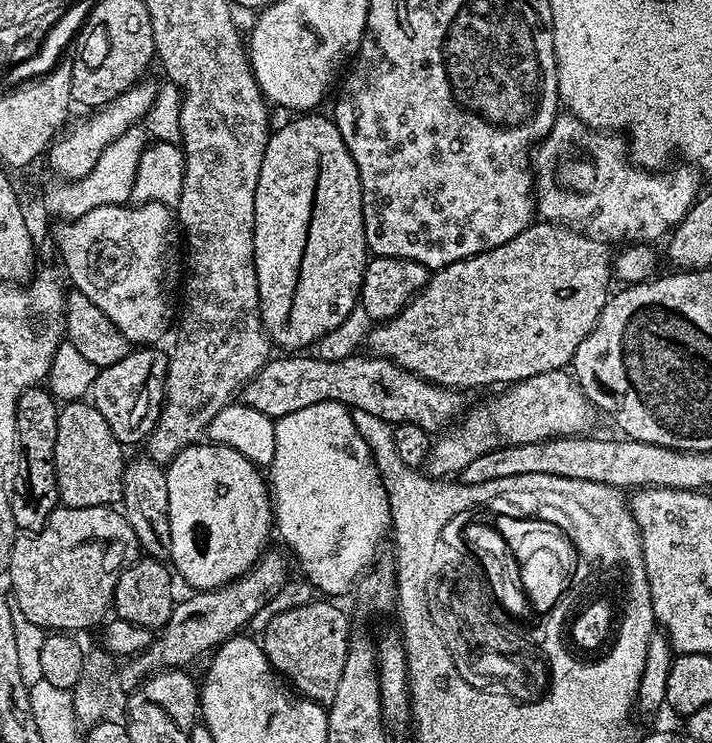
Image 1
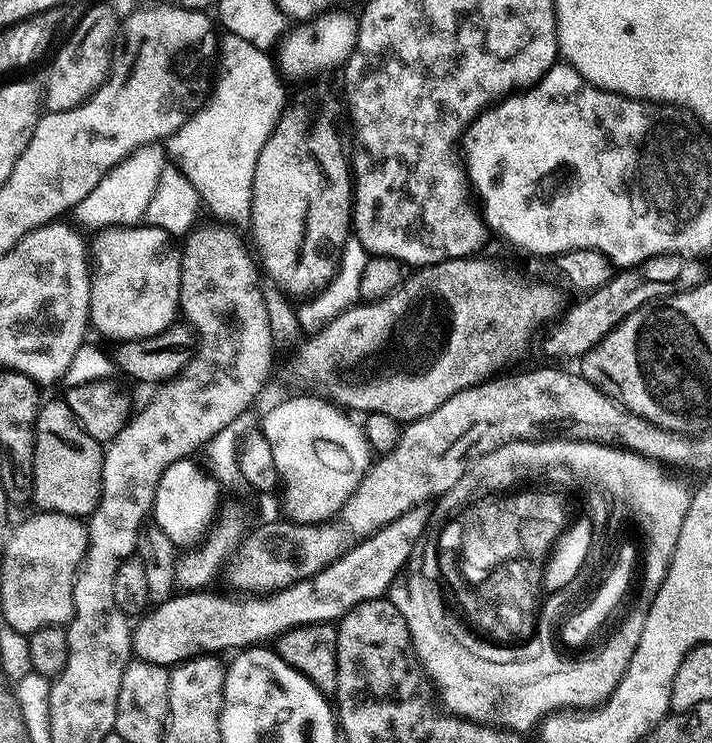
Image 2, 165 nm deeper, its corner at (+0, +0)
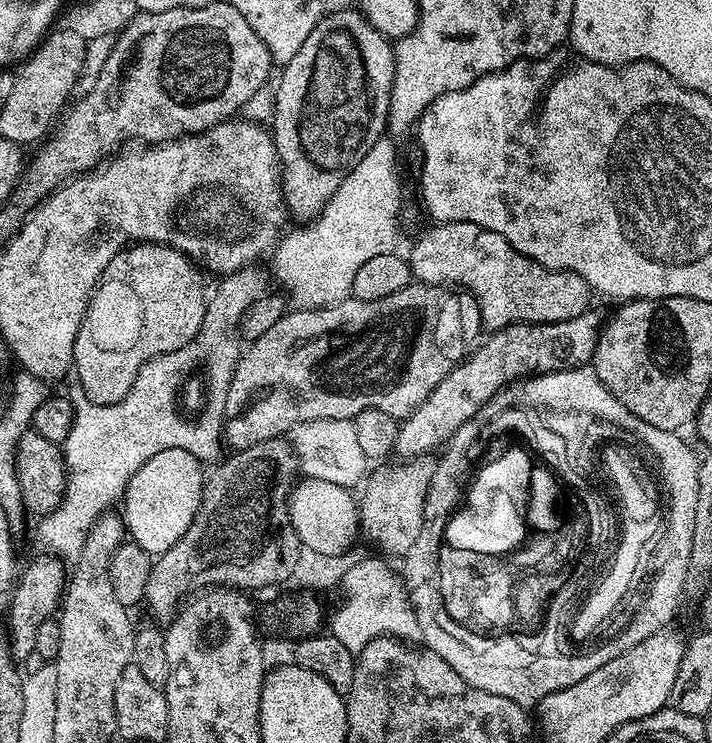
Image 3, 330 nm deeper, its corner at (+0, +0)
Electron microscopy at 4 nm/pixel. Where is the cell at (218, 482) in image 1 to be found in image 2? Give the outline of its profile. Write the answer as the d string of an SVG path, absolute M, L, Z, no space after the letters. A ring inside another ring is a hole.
M192 458L179 460L167 468L158 482L156 503L151 510L155 527L164 531L178 546L195 545L209 531L221 503L219 502L221 485L217 483L215 477L206 474L205 469L203 467L200 469L194 461Z

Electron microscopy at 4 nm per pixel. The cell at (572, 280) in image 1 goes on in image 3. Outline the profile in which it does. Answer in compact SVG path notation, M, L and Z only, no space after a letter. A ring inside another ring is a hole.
M413 282L407 284L402 290L398 290L398 294L390 294L390 298L378 298L374 302L345 298L337 304L329 304L327 308L301 308L285 311L284 315L278 318L278 322L274 322L274 326L270 326L270 330L266 330L266 334L262 334L258 339L247 345L246 351L237 363L233 378L229 382L228 393L222 397L223 443L227 447L229 444L229 449L232 450L249 448L258 442L283 437L298 422L351 420L352 417L362 414L362 410L367 408L383 410L385 414L397 418L403 418L411 414L432 393L434 386L438 386L438 382L442 382L442 378L446 378L446 374L450 374L450 370L454 370L457 364L469 355L470 349L477 343L476 335L482 332L480 309L477 308L471 292L467 290L448 290L445 291L448 293L441 300L440 292L442 292L441 285ZM408 328L412 331L413 338L420 340L420 348L414 349L413 352L408 349Z

